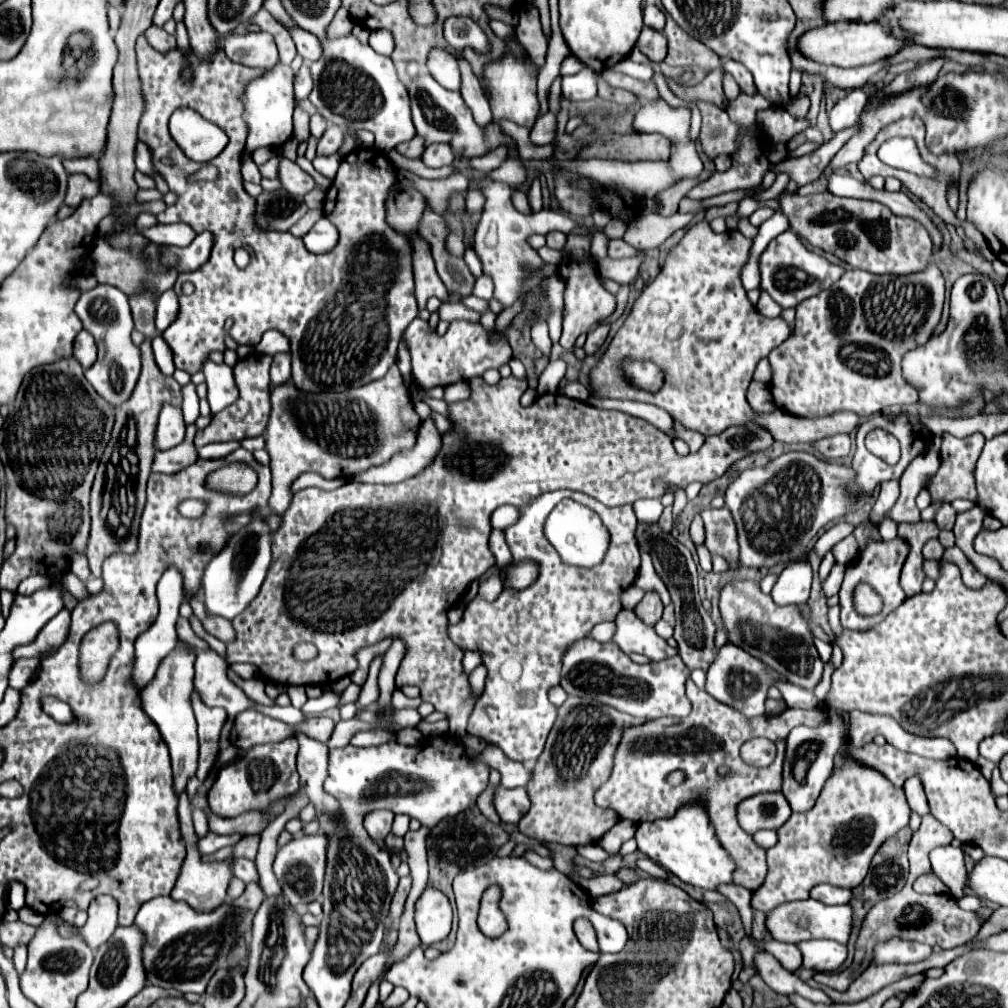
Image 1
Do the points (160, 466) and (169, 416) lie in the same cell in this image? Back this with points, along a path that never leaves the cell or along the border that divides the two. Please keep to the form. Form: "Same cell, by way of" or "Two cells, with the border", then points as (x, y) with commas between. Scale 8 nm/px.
Two cells, with the border (157, 450), (165, 451), (180, 445), (185, 439), (186, 425)

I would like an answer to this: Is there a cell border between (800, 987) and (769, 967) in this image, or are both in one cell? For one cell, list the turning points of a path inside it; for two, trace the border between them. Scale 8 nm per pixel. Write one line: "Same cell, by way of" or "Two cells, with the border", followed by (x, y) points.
Same cell, by way of (776, 969)

